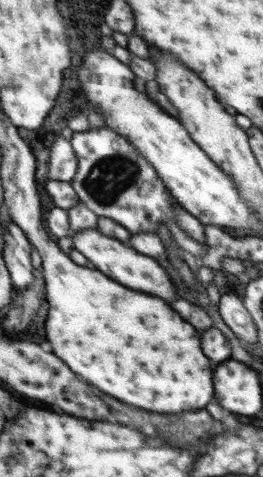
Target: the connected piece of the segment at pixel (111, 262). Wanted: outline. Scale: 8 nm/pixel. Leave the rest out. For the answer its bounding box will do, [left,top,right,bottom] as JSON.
[71,229,176,301]

